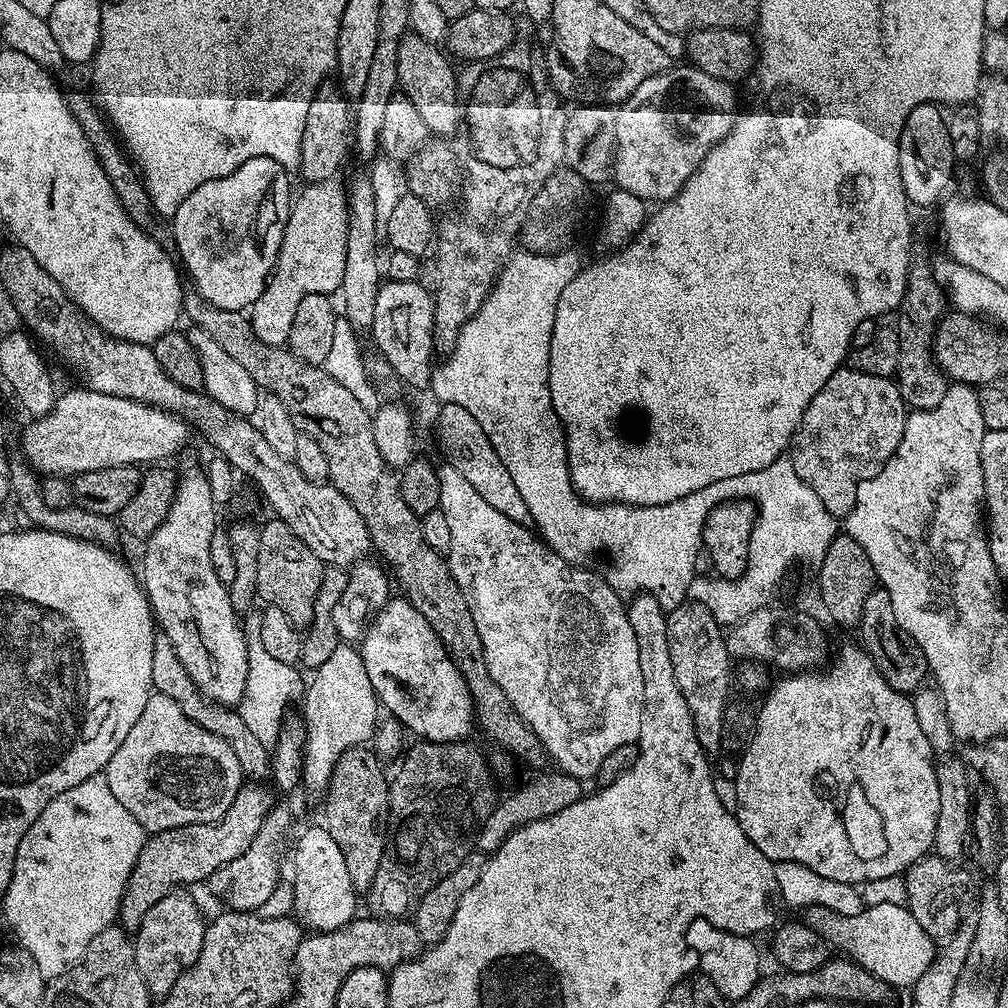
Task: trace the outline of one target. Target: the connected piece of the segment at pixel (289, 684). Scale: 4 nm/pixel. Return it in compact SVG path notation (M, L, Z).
M252 622L252 625L247 625L246 635L248 637L246 690L240 699L238 711L242 722L246 722L246 726L255 734L258 738L258 742L275 746L278 742L278 734L283 730L285 719L289 715L290 709L288 709L288 707L291 706L292 699L294 699L296 695L296 699L301 695L301 669L294 664L278 662L278 658L273 658L273 656L267 652L266 646L262 646L259 623Z

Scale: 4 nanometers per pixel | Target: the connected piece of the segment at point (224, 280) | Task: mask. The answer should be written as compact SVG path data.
M250 158L242 162L242 166L234 170L234 174L202 182L202 186L198 186L198 190L194 190L194 194L190 194L190 198L186 198L170 217L172 236L180 251L179 263L182 268L184 263L183 271L192 275L192 280L196 283L193 284L195 291L199 292L201 298L222 310L244 312L263 294L276 271L279 250L283 245L283 232L294 201L294 190L292 192L288 176L289 169L283 168L274 158Z

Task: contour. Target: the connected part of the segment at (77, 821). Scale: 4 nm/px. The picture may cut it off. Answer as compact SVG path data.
M102 774L78 782L66 794L58 794L54 802L34 818L34 826L26 830L22 842L18 842L18 854L14 858L14 870L10 886L2 897L4 916L17 936L19 947L24 948L38 962L38 970L44 981L58 978L76 961L82 958L86 946L102 934L102 930L113 927L120 911L126 882L138 854L146 839L144 827L114 798L108 779Z

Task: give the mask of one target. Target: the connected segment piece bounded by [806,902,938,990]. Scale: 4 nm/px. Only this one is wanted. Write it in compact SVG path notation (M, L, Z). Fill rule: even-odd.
M882 902L882 906L870 904L858 914L849 916L827 910L812 910L807 913L806 922L815 932L822 934L822 938L827 940L835 951L836 948L840 951L837 953L843 954L858 966L862 966L870 975L887 984L892 990L896 990L896 988L911 989L934 962L937 952L937 941L932 940L930 934L926 934L926 930L922 930L922 926L918 926L914 914L910 914L910 910L904 904L891 904L890 902Z

